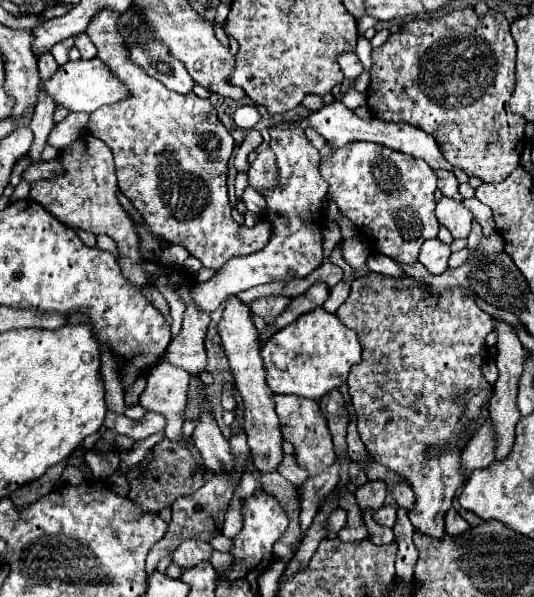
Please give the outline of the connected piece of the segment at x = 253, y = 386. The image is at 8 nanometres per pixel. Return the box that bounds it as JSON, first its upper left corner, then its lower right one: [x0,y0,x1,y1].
[217,295,283,473]

